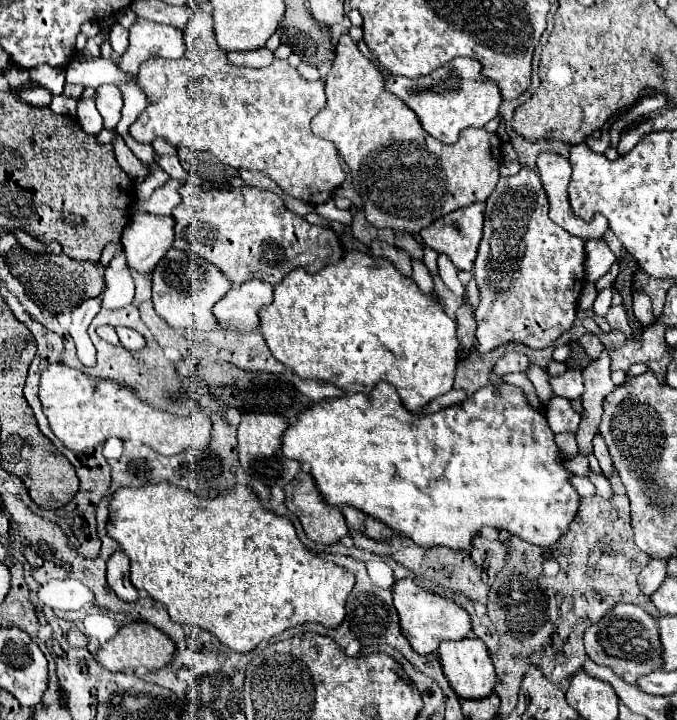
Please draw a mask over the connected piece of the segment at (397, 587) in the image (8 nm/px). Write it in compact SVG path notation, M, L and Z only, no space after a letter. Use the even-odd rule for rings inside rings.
M400 579L400 581L394 583L392 603L394 603L394 607L398 611L398 617L400 617L402 635L408 639L410 647L414 647L414 651L420 653L420 655L436 653L436 649L442 641L446 641L446 639L458 641L458 639L468 637L470 631L472 631L470 615L462 607L458 607L450 599L428 593L426 589L418 587L412 579Z

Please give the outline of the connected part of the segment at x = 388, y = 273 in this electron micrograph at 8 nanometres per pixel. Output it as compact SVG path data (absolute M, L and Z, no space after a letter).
M348 251L338 263L310 275L296 268L274 287L274 301L260 311L260 331L272 355L304 379L322 379L346 393L370 393L378 381L396 387L404 407L420 413L426 403L448 393L456 375L456 323L444 313L434 295L424 295L418 285L404 277L382 257Z

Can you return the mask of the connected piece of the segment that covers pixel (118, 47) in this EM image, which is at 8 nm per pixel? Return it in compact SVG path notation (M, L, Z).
M114 23L112 31L110 31L110 45L116 55L122 55L128 47L128 31L120 23Z

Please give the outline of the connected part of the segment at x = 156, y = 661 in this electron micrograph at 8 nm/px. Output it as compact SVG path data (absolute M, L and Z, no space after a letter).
M136 621L136 623L126 623L118 629L118 633L106 641L96 653L94 653L94 659L98 659L98 663L106 669L106 671L112 671L112 673L118 673L118 671L134 671L138 667L144 667L148 671L158 671L162 667L166 667L172 657L174 657L174 643L168 635L164 635L160 629L156 629L154 625L148 625L148 623L142 623L142 621Z

